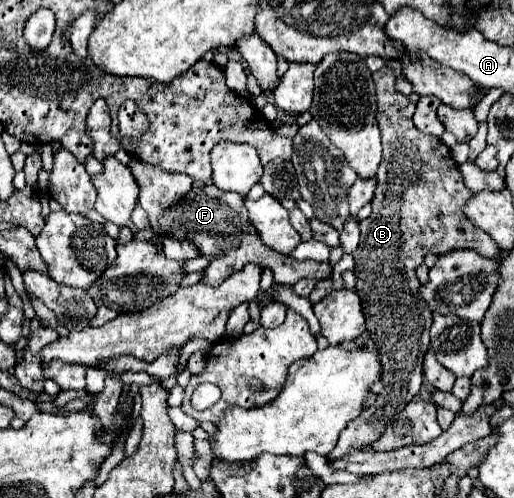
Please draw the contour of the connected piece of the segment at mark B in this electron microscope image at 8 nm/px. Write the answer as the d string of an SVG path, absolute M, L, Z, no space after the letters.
M382 67L372 73L376 87L376 119L382 131L384 155L376 175L376 193L372 199L372 215L360 221L360 245L352 253L356 265L356 293L366 317L366 335L374 341L382 365L384 391L376 403L364 409L340 433L338 445L328 459L340 459L346 453L370 445L384 433L388 421L414 399L422 385L422 363L428 351L428 331L432 325L432 311L420 297L420 281L414 271L428 253L444 255L452 249L474 249L484 257L498 253L498 245L490 235L472 227L464 219L462 207L472 197L460 179L458 163L452 159L450 149L436 137L424 135L412 123L414 103L400 95L394 87L396 73Z

